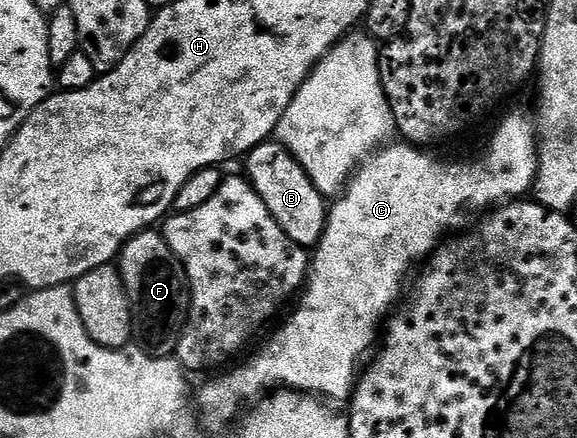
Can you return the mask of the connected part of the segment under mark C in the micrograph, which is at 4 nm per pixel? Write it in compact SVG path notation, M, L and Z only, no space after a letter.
M519 112L500 122L499 129L491 136L487 153L480 160L438 160L430 156L430 151L416 145L395 143L378 149L352 175L341 195L330 205L323 236L309 256L307 283L301 292L303 301L299 309L272 334L271 341L252 360L209 381L200 390L199 404L213 419L229 420L237 416L250 403L247 392L259 398L272 390L287 389L318 394L327 402L350 401L360 371L359 356L376 347L381 325L400 303L399 295L411 272L411 263L422 265L444 237L456 231L454 228L462 222L466 208L482 213L526 197L532 191L539 169L536 125L532 117L530 120Z

